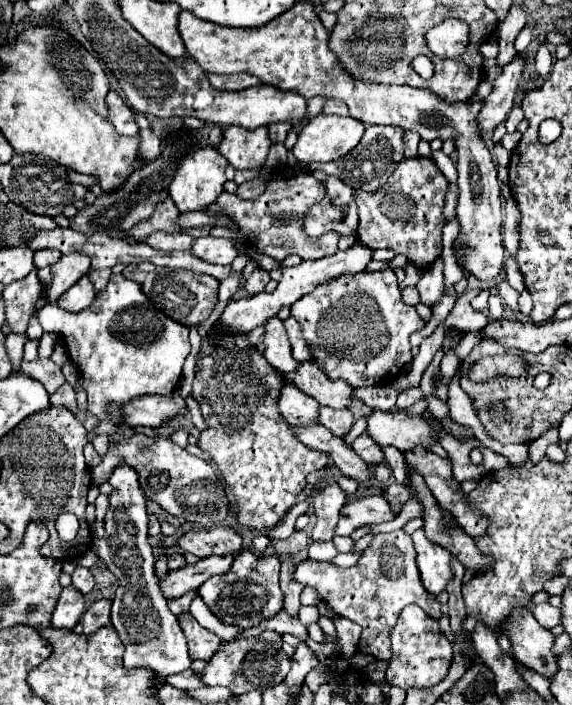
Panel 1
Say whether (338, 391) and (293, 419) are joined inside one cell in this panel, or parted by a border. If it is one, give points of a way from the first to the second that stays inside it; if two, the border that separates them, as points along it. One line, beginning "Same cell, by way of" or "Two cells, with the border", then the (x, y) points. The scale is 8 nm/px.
Two cells, with the border (290, 377), (291, 380), (296, 384), (297, 388), (300, 388), (306, 395), (310, 395), (310, 397), (316, 399), (316, 401), (321, 406)

